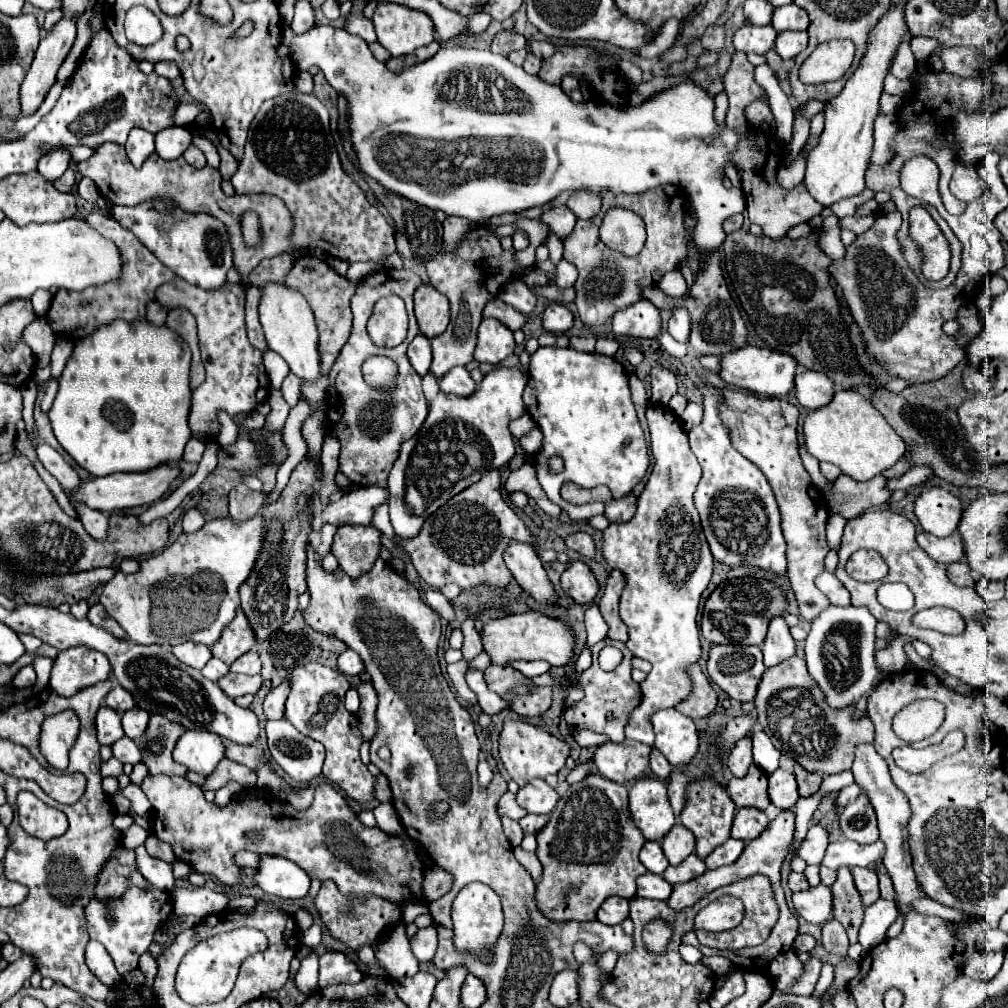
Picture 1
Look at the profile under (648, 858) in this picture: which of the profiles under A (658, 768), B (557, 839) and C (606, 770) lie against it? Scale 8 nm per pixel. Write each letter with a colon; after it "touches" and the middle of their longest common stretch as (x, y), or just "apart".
A: apart
B: touches (639, 858)
C: apart

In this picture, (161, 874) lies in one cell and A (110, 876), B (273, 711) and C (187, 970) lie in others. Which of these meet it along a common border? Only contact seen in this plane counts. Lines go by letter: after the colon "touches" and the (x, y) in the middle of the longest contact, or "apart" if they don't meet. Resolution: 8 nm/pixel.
A: touches (139, 871)
B: apart
C: apart

